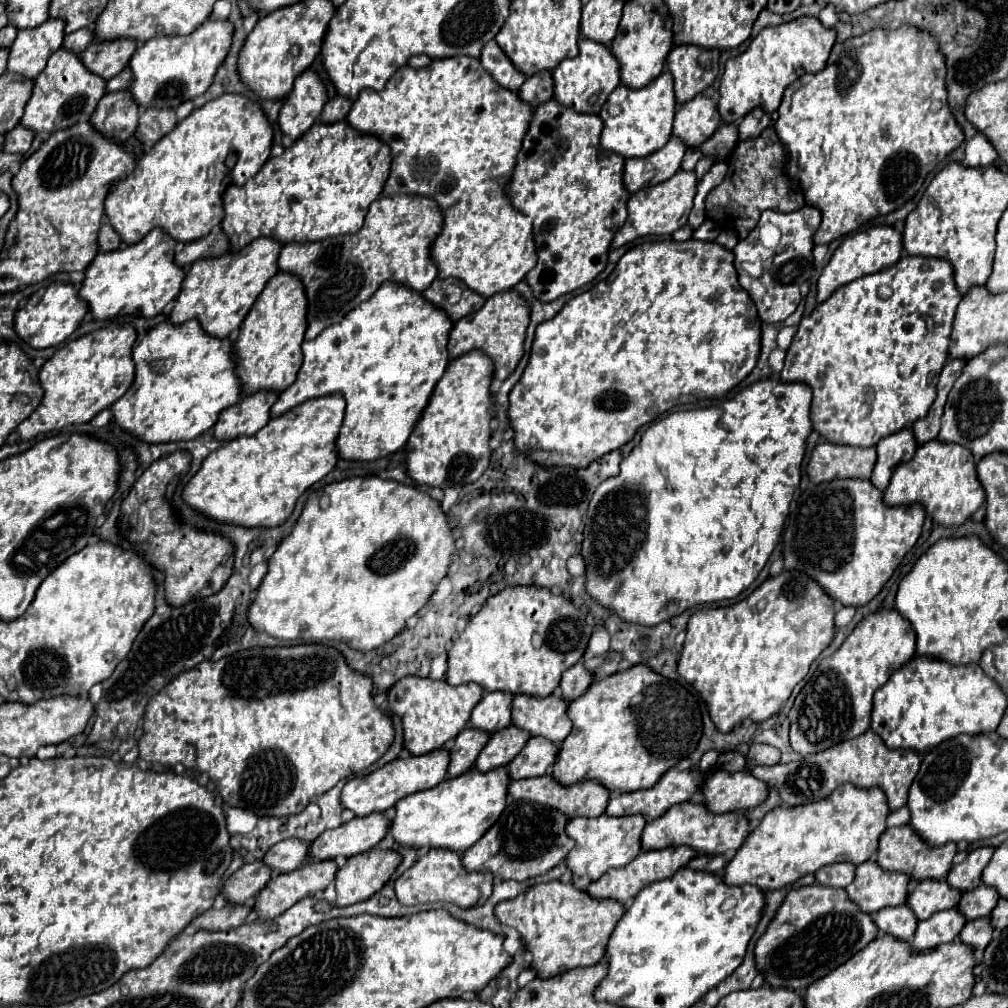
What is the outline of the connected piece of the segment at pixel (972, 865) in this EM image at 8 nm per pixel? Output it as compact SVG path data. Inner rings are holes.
M978 847L968 853L968 857L954 865L948 873L948 885L964 891L972 891L982 883L982 869L992 859L994 847Z

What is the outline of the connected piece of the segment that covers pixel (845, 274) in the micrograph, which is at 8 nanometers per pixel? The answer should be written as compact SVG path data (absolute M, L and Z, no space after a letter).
M874 225L874 227L868 227L860 233L854 233L854 235L848 235L840 247L834 251L832 259L828 261L828 265L824 267L824 273L820 275L818 279L818 303L824 303L838 287L854 281L854 279L860 279L868 273L876 273L884 267L890 267L894 265L900 255L902 255L902 235L892 227L892 225Z

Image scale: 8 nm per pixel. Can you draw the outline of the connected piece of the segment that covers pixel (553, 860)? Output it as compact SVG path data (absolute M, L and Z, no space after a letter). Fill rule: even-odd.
M512 799L496 825L492 825L484 833L484 837L476 841L476 845L464 851L464 867L468 871L492 871L494 877L500 877L502 881L524 881L542 875L564 861L568 851L572 851L572 847L576 845L574 839L568 839L568 835L564 835L564 827L568 821L568 815L540 803Z

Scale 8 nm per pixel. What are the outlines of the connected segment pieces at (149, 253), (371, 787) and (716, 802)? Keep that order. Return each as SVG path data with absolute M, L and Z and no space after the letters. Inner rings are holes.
M152 229L142 241L124 245L116 251L100 251L86 269L86 279L80 287L80 297L88 303L96 321L114 319L118 315L154 317L174 301L186 277L184 267L176 267L174 251L178 241L162 229Z
M436 749L432 753L420 755L420 757L406 757L406 759L394 759L392 763L384 765L382 769L376 769L364 777L354 777L350 779L344 789L342 789L342 805L346 809L356 809L356 815L368 815L374 811L386 811L390 807L394 807L402 797L416 793L416 791L424 791L424 789L432 789L434 785L438 785L448 771L448 763L450 763L450 751L448 749Z
M716 771L706 777L702 793L706 807L714 813L746 811L768 797L768 783L756 779L748 771Z

